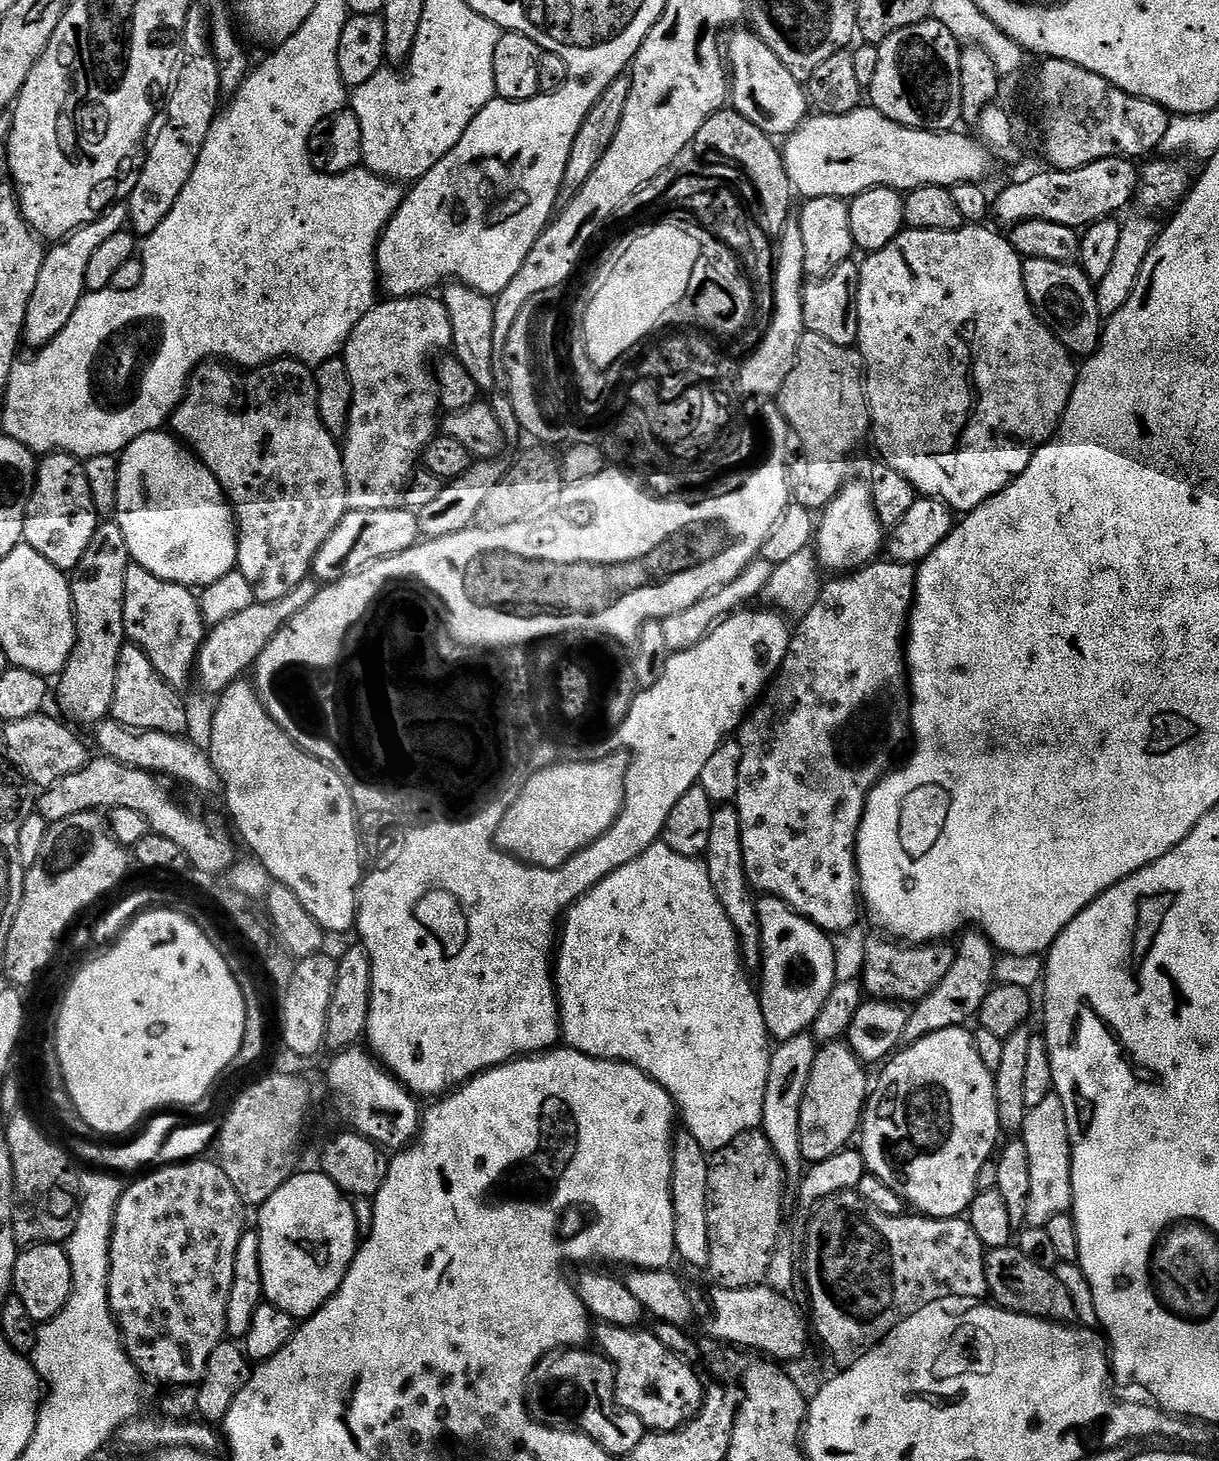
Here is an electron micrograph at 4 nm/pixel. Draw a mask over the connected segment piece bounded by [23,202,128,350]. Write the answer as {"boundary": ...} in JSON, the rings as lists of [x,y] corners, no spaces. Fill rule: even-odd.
{"boundary":[[[127,203],[113,204],[94,222],[82,226],[77,232],[71,232],[45,251],[42,271],[38,273],[38,286],[34,286],[34,294],[26,310],[23,343],[27,347],[29,344],[32,350],[39,350],[62,334],[66,322],[70,322],[74,310],[78,310],[78,302],[86,294],[86,265],[90,263],[90,258],[98,251],[98,246],[102,246],[102,242],[125,231],[127,224]]]}

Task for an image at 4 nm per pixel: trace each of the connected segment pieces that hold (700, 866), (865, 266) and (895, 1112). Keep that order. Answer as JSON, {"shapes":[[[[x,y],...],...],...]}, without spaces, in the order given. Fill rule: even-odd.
{"shapes":[[[[657,842],[646,850],[646,854],[638,854],[634,862],[622,866],[622,870],[614,870],[598,886],[591,888],[581,900],[577,900],[568,909],[563,921],[562,931],[558,936],[558,951],[554,956],[554,979],[556,997],[560,1003],[560,1031],[567,1047],[578,1050],[587,1056],[599,1060],[617,1060],[623,1064],[642,1070],[654,1082],[663,1084],[664,1089],[676,1103],[679,1119],[683,1127],[694,1138],[698,1138],[698,1146],[711,1154],[730,1146],[738,1134],[755,1132],[762,1125],[762,1106],[766,1102],[766,1078],[770,1074],[770,1058],[772,1048],[766,1030],[766,1022],[762,1018],[762,1006],[757,989],[748,981],[743,960],[740,959],[740,940],[736,936],[734,926],[730,926],[730,918],[726,918],[726,910],[722,910],[722,902],[718,902],[718,894],[714,894],[714,886],[710,882],[707,863],[691,856],[683,856],[670,846]],[[664,1044],[672,1057],[664,1068]]],[[[965,226],[956,232],[935,232],[913,228],[899,232],[882,250],[869,252],[860,264],[858,286],[858,356],[866,373],[868,409],[872,411],[871,435],[876,436],[879,459],[894,466],[902,478],[906,478],[924,498],[935,498],[948,505],[956,514],[972,512],[982,502],[998,494],[1010,482],[1014,482],[1030,466],[1034,454],[1043,444],[1056,435],[1066,406],[1076,389],[1078,364],[1072,353],[1067,352],[1054,338],[1054,334],[1038,318],[1026,294],[1024,260],[1014,250],[1007,235],[999,236],[988,226]]],[[[967,1027],[938,1030],[934,1034],[923,1036],[918,1042],[901,1047],[879,1069],[879,1071],[881,1070],[880,1081],[877,1084],[875,1081],[874,1087],[871,1089],[866,1101],[862,1127],[858,1133],[858,1151],[864,1159],[865,1169],[874,1173],[878,1178],[882,1178],[882,1182],[886,1182],[886,1186],[890,1186],[894,1190],[894,1194],[898,1194],[904,1199],[905,1205],[909,1209],[915,1210],[922,1216],[932,1216],[936,1220],[960,1218],[967,1213],[968,1207],[971,1206],[972,1200],[977,1194],[976,1179],[978,1178],[978,1170],[982,1170],[982,1166],[987,1160],[993,1159],[998,1148],[996,1139],[1002,1136],[1002,1129],[998,1122],[998,1102],[994,1090],[996,1077],[990,1070],[986,1070],[986,1065],[982,1063],[982,1058],[978,1055],[976,1037],[971,1031],[968,1031]]]]}

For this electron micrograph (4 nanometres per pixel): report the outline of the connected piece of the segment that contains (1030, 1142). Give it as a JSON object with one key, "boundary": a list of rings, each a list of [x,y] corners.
{"boundary":[[[1053,1094],[1039,1106],[1030,1108],[1024,1119],[1022,1138],[1030,1157],[1030,1202],[1026,1202],[1024,1224],[1029,1228],[1044,1228],[1050,1218],[1058,1218],[1058,1214],[1069,1214],[1072,1210],[1072,1147],[1062,1098]]]}

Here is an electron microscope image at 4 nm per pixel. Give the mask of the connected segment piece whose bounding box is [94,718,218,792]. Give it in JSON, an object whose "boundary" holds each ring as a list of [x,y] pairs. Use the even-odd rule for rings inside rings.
{"boundary":[[[111,718],[95,725],[94,732],[97,746],[104,751],[101,753],[109,760],[159,774],[169,781],[177,780],[178,783],[185,784],[188,788],[197,788],[200,792],[208,792],[212,787],[217,787],[216,771],[207,751],[201,745],[199,748],[194,741],[188,740],[187,735],[171,736],[161,732],[138,732],[135,728],[122,726]]]}

